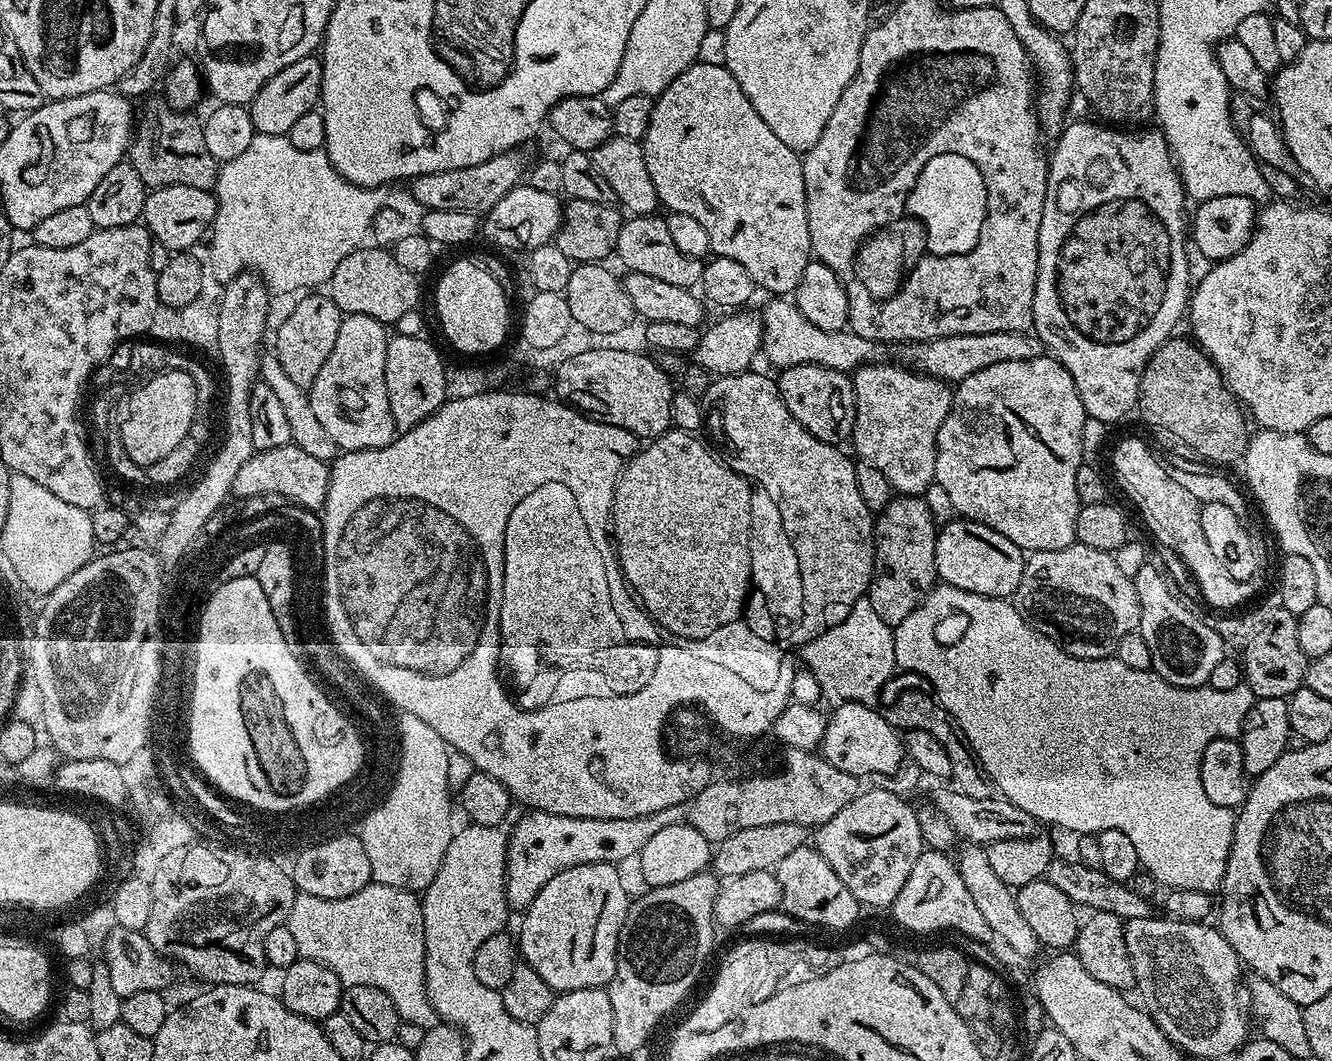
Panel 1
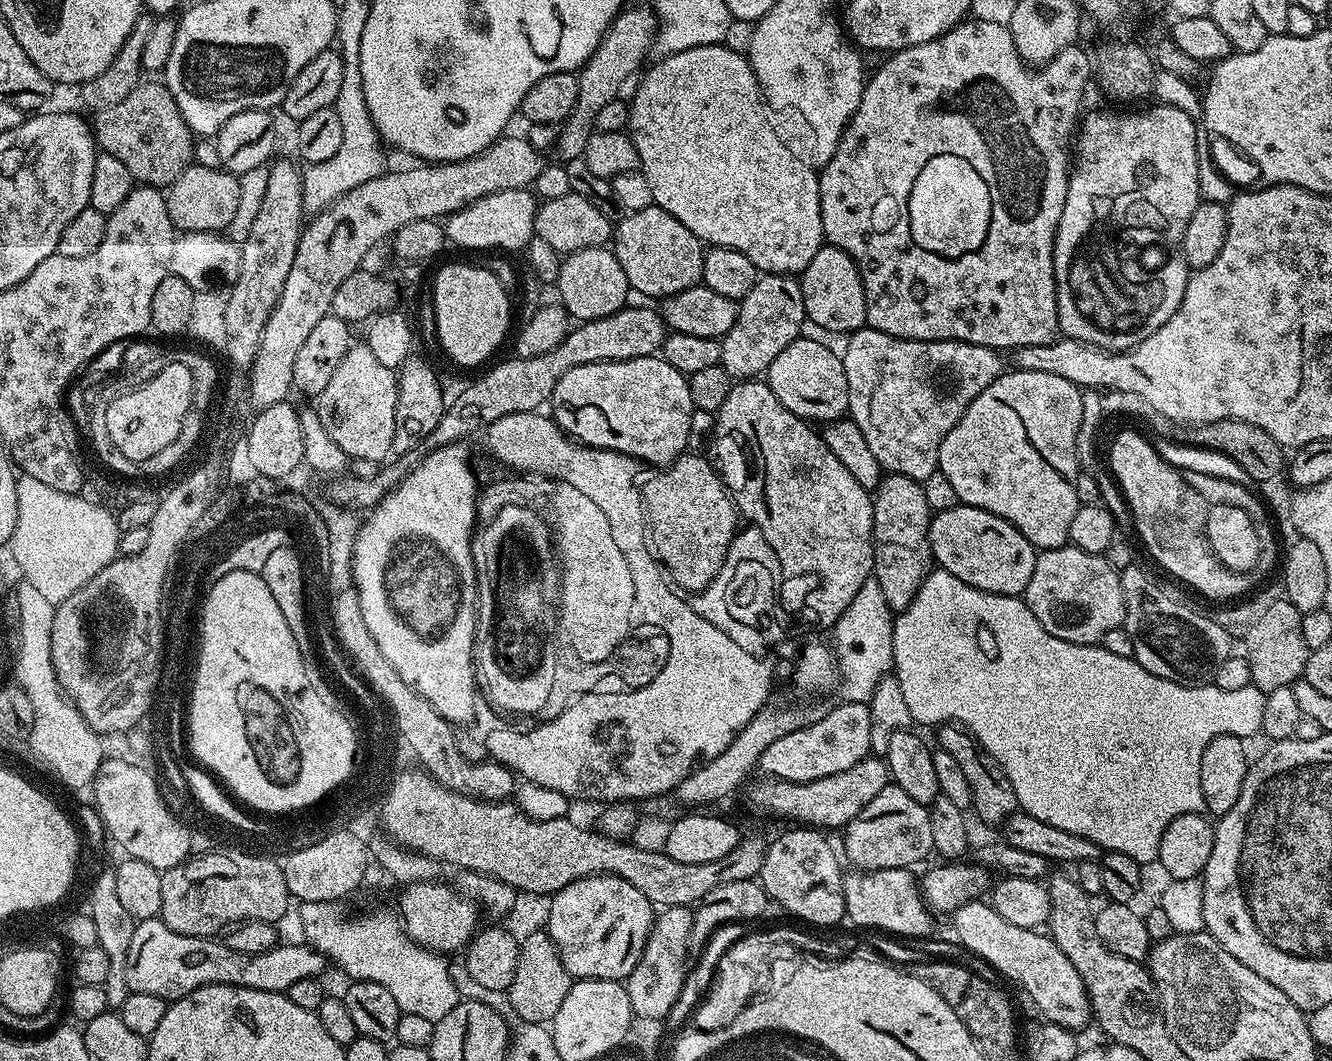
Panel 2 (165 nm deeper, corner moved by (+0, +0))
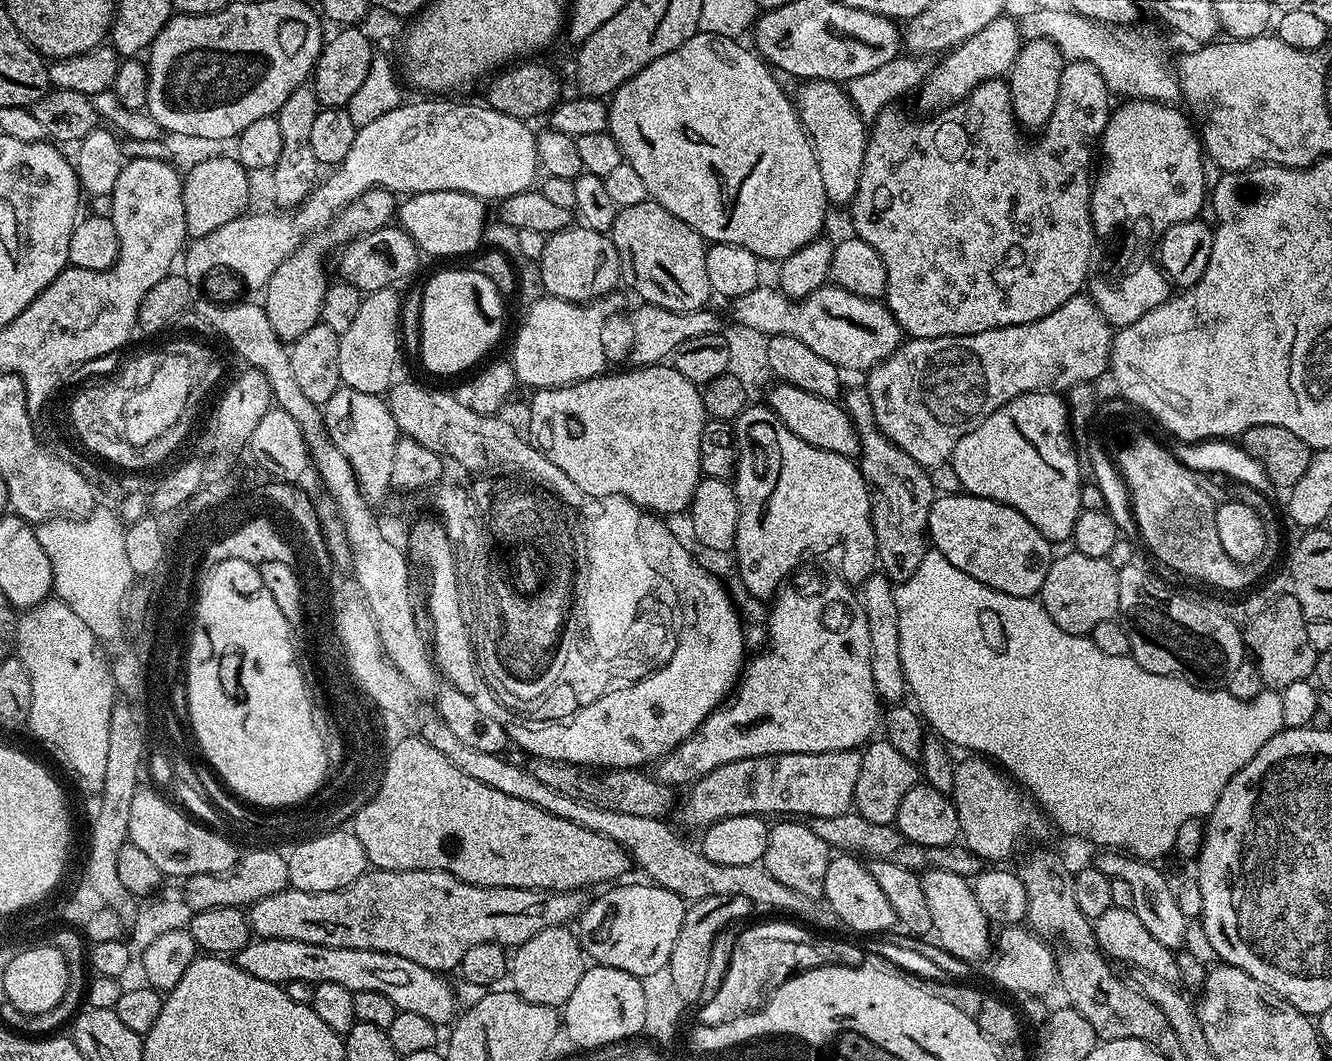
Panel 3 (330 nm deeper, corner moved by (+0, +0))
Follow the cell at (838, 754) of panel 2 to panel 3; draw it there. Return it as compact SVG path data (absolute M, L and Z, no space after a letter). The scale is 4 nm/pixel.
M838 750L837 752L823 752L822 754L778 754L777 756L755 756L754 758L746 758L738 762L730 762L726 766L718 766L718 770L714 770L710 774L706 774L702 779L695 781L687 789L688 797L683 797L682 807L679 809L680 816L692 828L703 830L709 828L716 820L721 820L727 816L750 816L757 815L767 817L768 812L784 812L780 814L789 814L794 818L811 818L818 816L820 818L828 818L834 814L842 814L849 811L854 804L854 786L858 786L858 770L862 770L862 755L856 750Z

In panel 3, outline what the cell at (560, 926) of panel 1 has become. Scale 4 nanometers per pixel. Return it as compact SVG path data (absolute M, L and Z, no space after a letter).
M628 882L617 883L604 890L609 890L609 892L602 893L597 900L589 899L587 901L586 907L578 917L580 945L583 946L585 953L591 959L592 956L596 959L593 961L597 965L614 970L626 970L626 974L643 977L656 970L667 968L670 952L674 947L674 942L677 941L678 930L681 929L686 902L678 894L660 888L651 882L643 882L644 884L624 883Z

